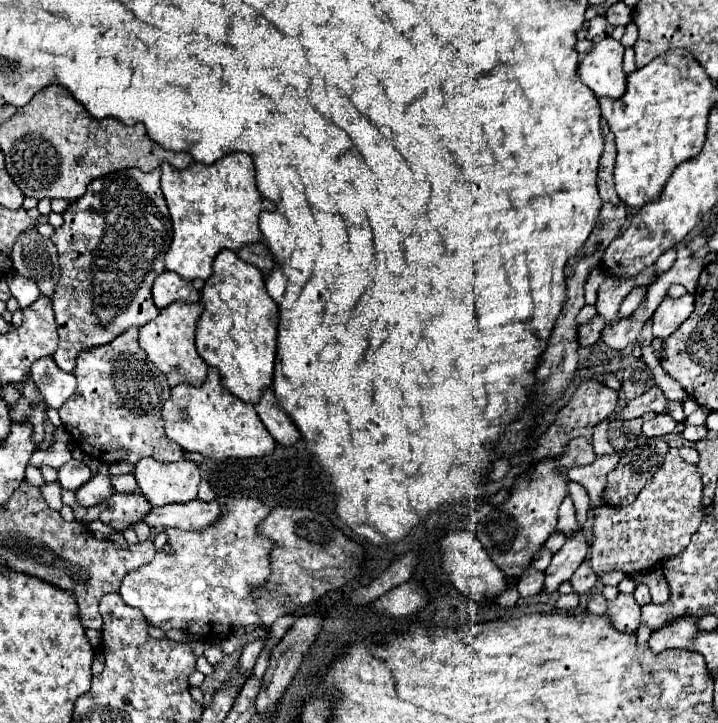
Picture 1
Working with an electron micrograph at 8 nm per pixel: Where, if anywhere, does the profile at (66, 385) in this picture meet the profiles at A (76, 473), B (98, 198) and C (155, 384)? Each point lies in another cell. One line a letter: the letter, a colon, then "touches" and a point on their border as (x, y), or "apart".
A: apart
B: touches (60, 367)
C: touches (72, 394)

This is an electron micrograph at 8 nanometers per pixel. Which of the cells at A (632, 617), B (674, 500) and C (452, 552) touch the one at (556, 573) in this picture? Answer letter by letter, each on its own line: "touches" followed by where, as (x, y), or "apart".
A: apart
B: touches (588, 549)
C: apart

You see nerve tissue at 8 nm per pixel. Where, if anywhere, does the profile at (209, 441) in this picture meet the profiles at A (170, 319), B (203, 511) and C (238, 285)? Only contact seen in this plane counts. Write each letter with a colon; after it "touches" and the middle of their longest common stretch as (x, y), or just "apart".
A: touches (193, 385)
B: apart
C: touches (228, 389)

